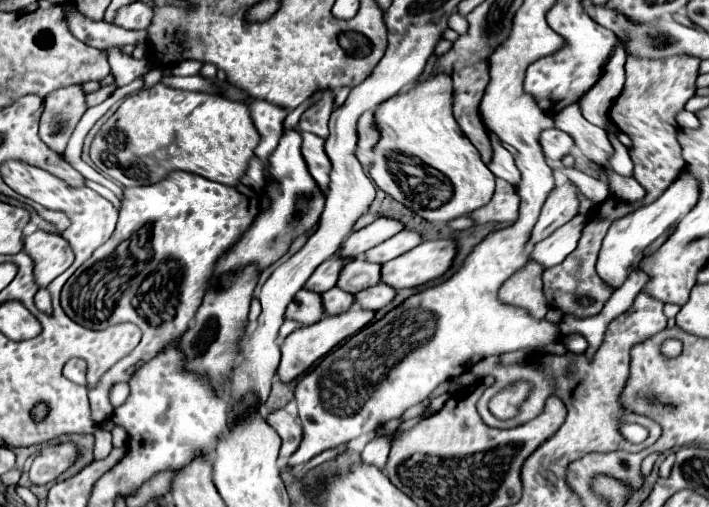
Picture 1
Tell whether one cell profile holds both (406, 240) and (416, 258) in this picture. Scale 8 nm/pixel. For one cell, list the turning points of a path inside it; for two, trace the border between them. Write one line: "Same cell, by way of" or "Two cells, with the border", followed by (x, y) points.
Two cells, with the border (381, 265), (400, 257), (402, 254), (408, 253), (412, 248), (422, 244), (423, 241)

